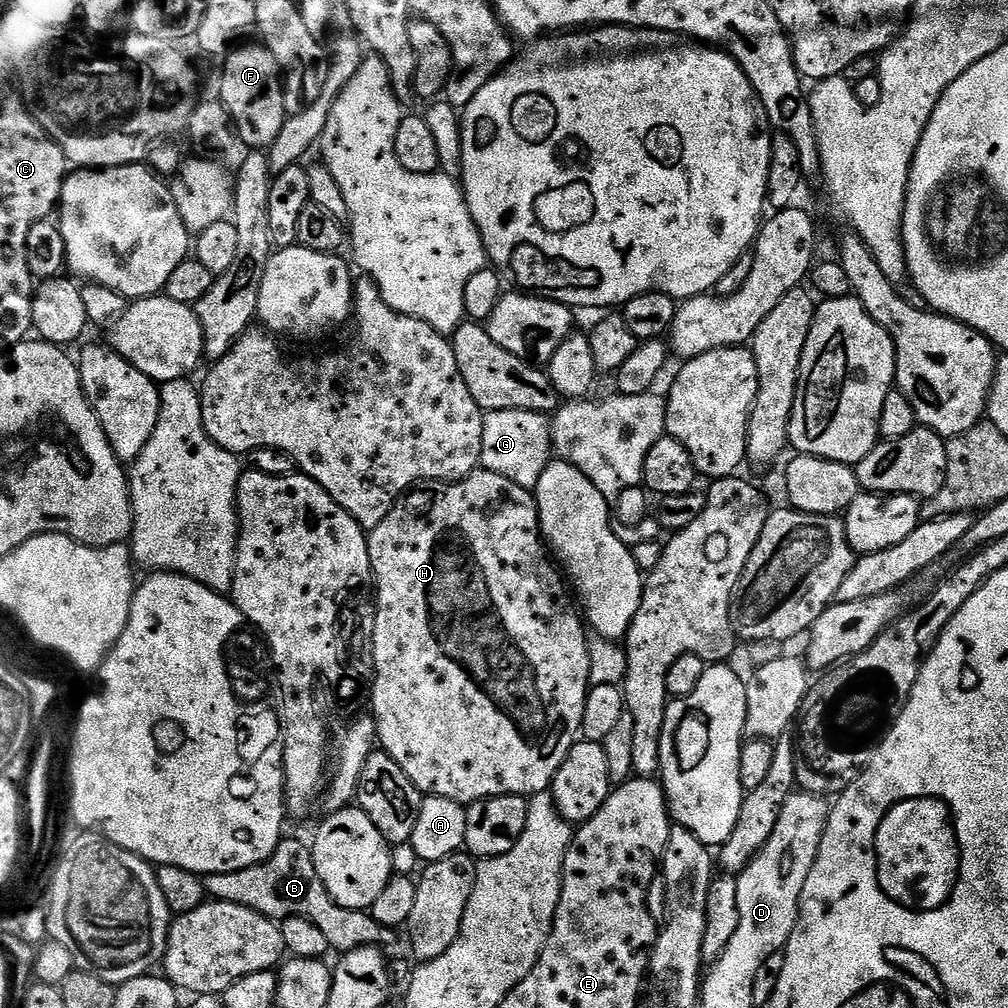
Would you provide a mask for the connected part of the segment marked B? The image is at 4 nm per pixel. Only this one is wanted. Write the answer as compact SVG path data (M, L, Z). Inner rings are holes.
M281 839L268 860L246 870L207 873L203 877L205 893L213 900L246 906L277 922L287 916L306 918L322 930L329 949L336 951L337 948L340 954L355 948L375 948L390 943L394 936L393 929L374 922L367 911L338 906L338 902L330 898L322 878L318 878L311 847L305 841L303 844L300 840L288 839Z

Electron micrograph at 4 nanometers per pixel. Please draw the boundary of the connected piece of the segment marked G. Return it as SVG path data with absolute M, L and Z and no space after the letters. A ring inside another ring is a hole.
M494 409L484 417L482 426L482 454L480 468L485 472L502 474L518 486L535 490L542 470L546 470L553 459L552 426L543 412L522 409Z

